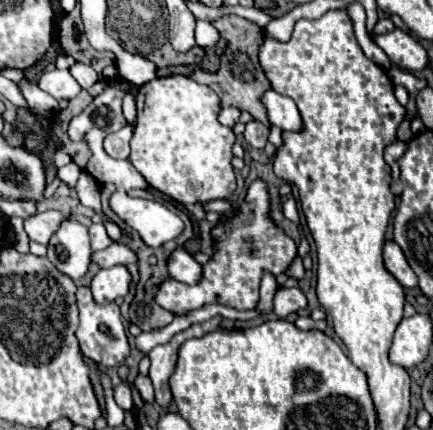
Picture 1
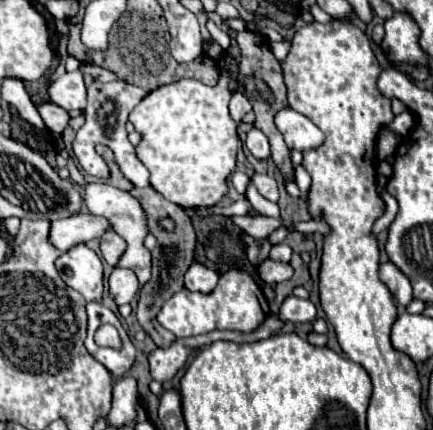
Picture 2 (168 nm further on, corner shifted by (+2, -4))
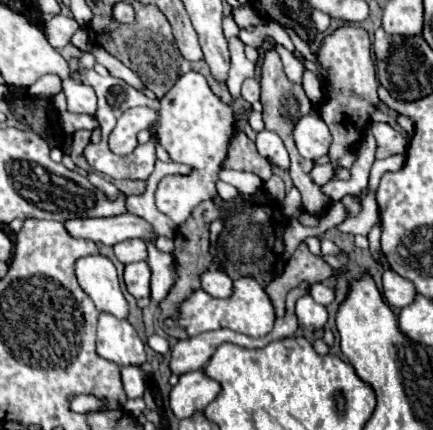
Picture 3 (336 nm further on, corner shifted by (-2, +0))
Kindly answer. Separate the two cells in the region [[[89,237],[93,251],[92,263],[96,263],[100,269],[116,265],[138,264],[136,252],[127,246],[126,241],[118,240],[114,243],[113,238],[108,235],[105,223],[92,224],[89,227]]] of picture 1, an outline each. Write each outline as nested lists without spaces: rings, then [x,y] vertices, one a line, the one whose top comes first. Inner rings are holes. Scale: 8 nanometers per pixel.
[[[105,223],[92,224],[92,226],[89,227],[89,237],[91,238],[92,251],[102,251],[113,244],[121,245],[123,242],[123,240],[118,240],[114,243],[113,238],[110,238],[108,235]]]
[[[126,241],[121,245],[113,244],[102,251],[93,251],[92,263],[96,263],[100,269],[110,268],[116,265],[138,264],[138,256],[131,250]]]

